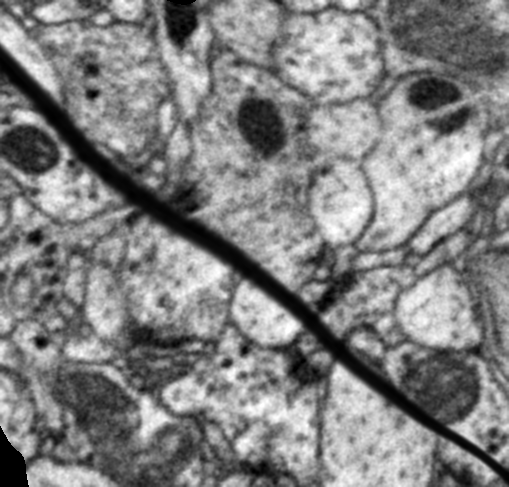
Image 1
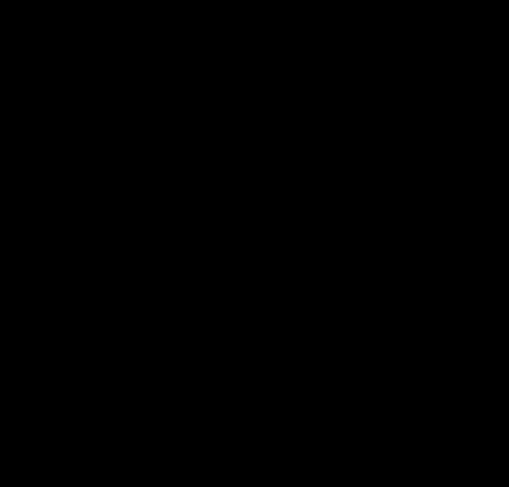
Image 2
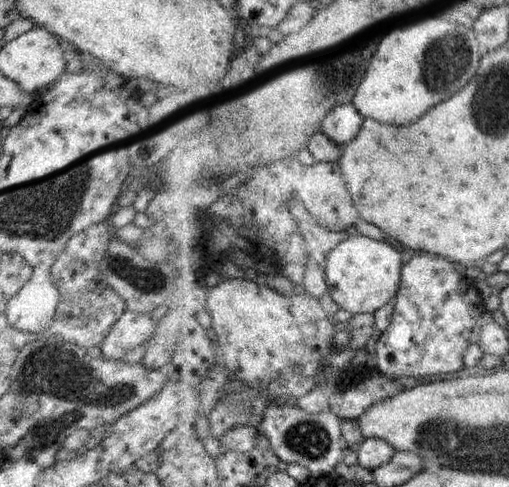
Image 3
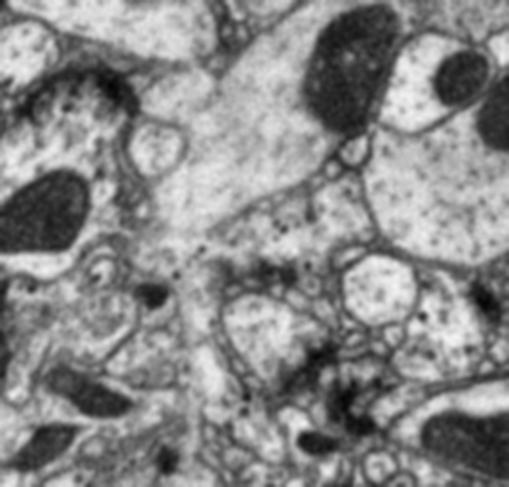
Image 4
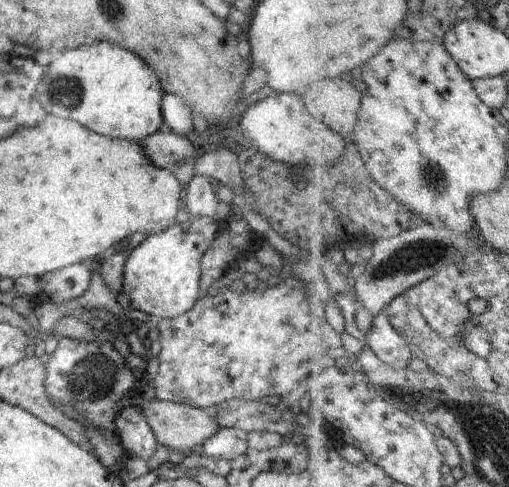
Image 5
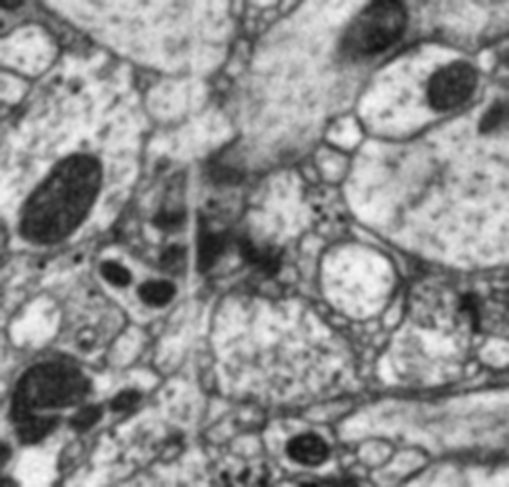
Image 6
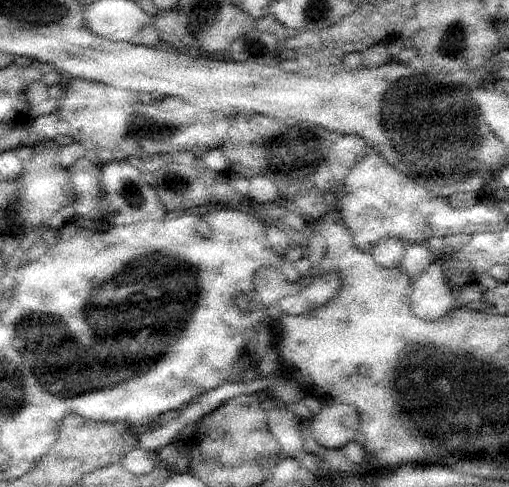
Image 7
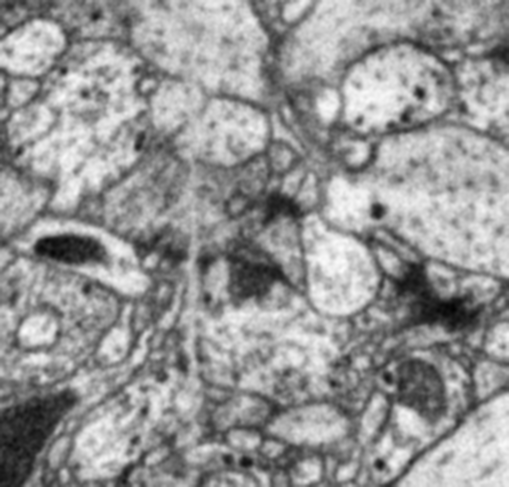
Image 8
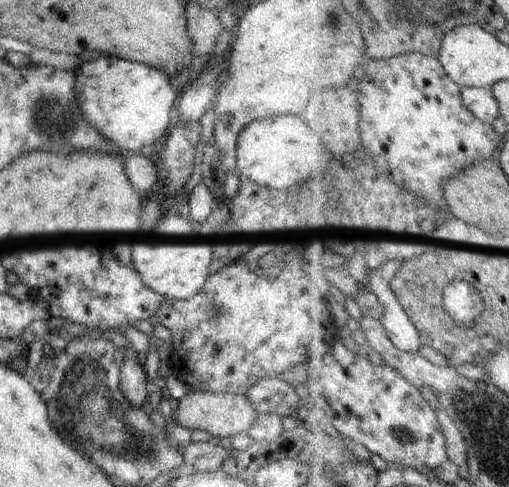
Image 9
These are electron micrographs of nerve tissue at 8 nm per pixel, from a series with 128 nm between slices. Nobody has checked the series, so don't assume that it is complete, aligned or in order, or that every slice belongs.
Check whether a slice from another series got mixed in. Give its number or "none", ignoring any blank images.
7

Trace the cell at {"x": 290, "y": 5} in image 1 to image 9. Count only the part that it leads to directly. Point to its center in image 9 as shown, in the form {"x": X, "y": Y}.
{"x": 479, "y": 102}

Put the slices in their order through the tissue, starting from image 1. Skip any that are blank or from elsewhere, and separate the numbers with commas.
1, 9, 8, 5, 6, 3, 4

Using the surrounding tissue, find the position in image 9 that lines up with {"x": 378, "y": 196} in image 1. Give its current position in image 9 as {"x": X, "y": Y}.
{"x": 262, "y": 113}

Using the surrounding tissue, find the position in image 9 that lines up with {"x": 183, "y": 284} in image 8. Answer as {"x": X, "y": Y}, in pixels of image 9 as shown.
{"x": 325, "y": 261}

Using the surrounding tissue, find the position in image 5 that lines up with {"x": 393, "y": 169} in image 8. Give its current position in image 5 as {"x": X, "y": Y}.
{"x": 115, "y": 169}

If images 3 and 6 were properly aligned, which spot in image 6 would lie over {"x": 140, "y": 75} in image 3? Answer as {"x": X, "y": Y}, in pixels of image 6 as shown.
{"x": 133, "y": 60}

